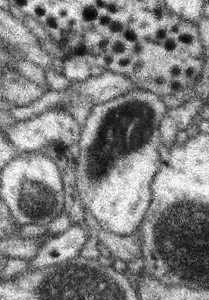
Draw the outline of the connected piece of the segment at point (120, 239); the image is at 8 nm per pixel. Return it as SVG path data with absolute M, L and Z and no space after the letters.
M106 230L94 231L95 240L97 243L102 243L106 246L111 254L111 259L120 259L128 262L138 258L141 255L142 243L139 234L116 235Z

